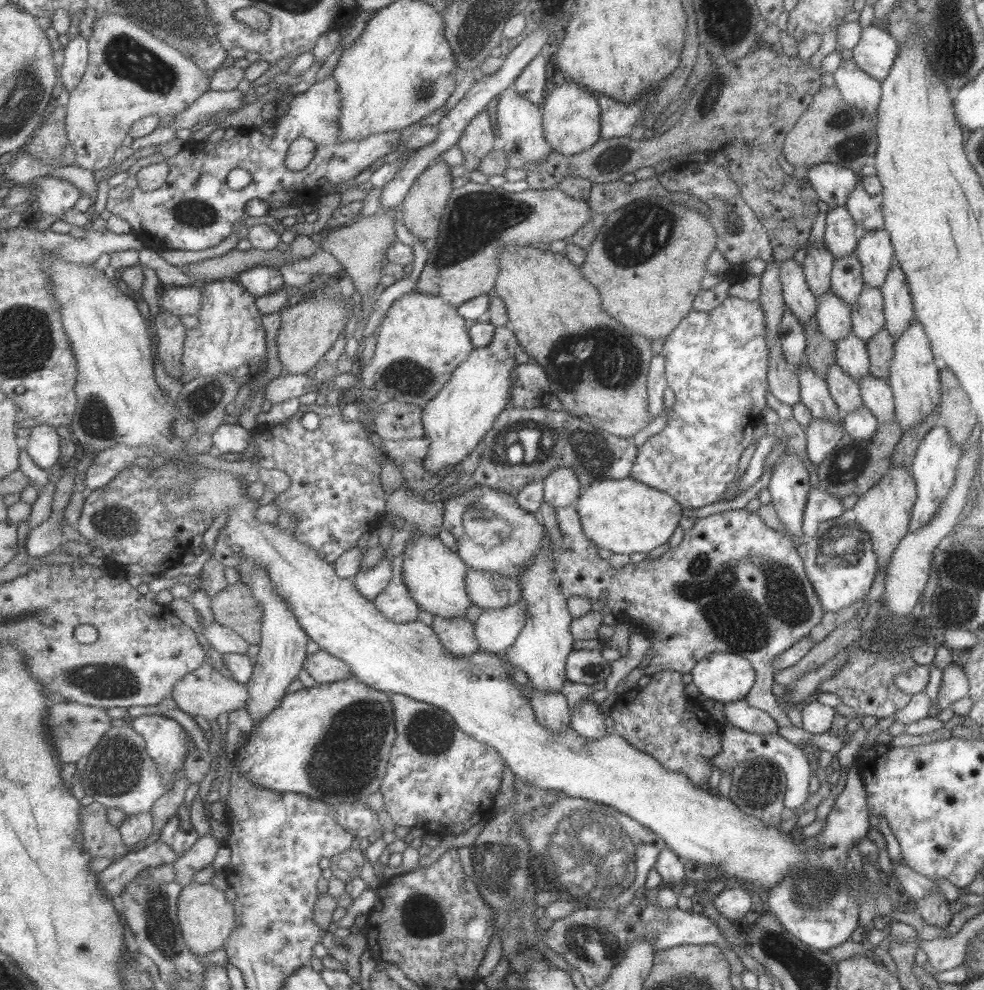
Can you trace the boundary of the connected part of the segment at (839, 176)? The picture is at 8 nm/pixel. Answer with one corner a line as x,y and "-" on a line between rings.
832,162
820,163
807,170
809,182
817,192
819,200
826,202
830,209
846,206
848,197
861,182
859,174

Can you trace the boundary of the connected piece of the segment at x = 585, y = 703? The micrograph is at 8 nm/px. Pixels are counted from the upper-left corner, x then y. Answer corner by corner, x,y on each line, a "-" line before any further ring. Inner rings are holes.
584,699
574,714
573,727
578,734
590,741
599,741
606,736
606,725
604,725
604,714
594,699

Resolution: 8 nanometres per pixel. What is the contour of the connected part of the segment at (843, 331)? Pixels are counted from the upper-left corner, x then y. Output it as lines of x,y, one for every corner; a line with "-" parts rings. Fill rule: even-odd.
831,291
818,300
817,321
826,339
836,344
852,331
851,308

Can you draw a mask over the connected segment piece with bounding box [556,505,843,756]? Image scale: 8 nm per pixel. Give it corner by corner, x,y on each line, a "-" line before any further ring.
576,505
557,510
559,526
563,535
563,545
558,554
556,577
564,582
566,591
571,596
586,596
592,602
606,594
606,604
601,614
614,615
623,623
637,621
641,623
641,632
652,642
654,657
644,668
644,674
653,675
662,670
673,670
682,674
691,672
696,662
714,652
738,654
747,658
754,667
756,682
745,696
746,702
767,712
778,723
778,734
803,748
803,744
812,744
821,750
827,750
834,756
843,747
842,737
830,730
813,735
803,728
796,727
776,695
772,693
775,670
772,661
785,650
808,634
823,620
824,610
814,591
812,581
808,579
803,564
803,552
796,548
788,535
769,528
760,519
757,512
742,510
720,511
718,514
697,518
690,530
685,532
684,539
676,548
670,549
659,558
646,559
639,564
626,564
615,570
608,560
599,556
599,548
584,532
581,516

